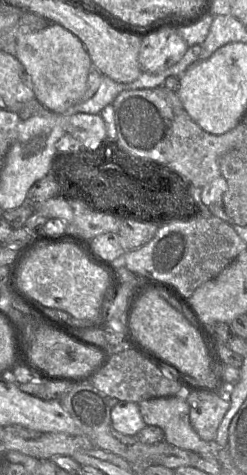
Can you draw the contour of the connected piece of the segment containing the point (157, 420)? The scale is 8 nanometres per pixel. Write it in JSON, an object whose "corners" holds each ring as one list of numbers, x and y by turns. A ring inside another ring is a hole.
{"corners":[[176,396,152,398,139,402,138,406,145,424,160,427,167,443,197,454,212,454,217,458,216,442,203,440,192,427,186,399]]}

